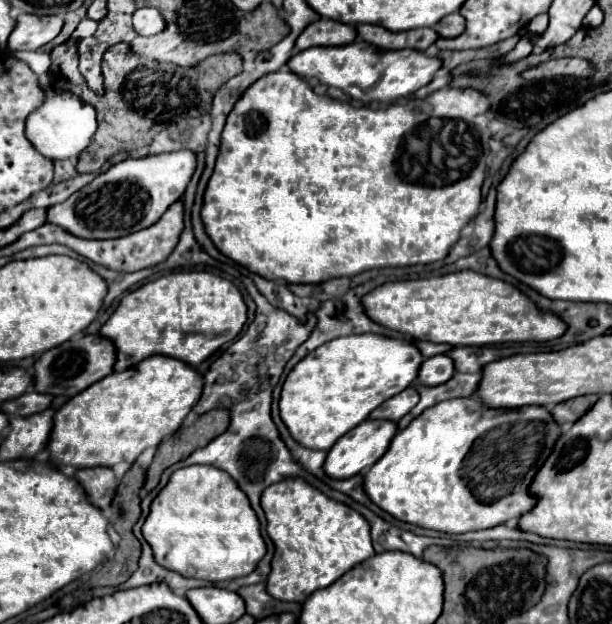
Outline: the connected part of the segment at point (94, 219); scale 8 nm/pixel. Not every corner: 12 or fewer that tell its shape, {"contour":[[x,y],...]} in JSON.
{"contour":[[190,151],[126,159],[48,209],[80,239],[154,225],[196,169]]}

